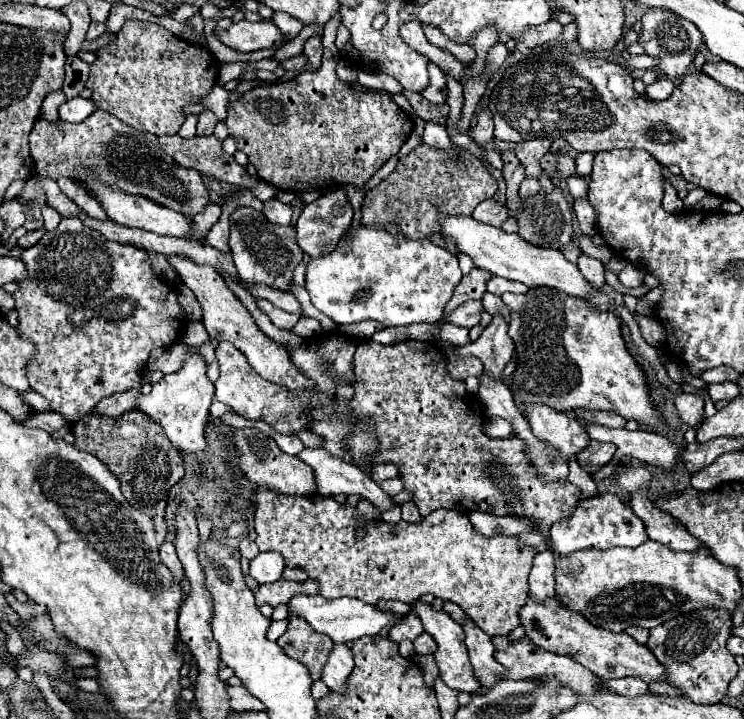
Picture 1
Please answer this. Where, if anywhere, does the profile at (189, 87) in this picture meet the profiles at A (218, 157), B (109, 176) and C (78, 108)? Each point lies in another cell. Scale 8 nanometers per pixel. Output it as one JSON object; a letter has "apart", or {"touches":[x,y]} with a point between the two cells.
{"A":{"touches":[167,134]},"B":{"touches":[126,123]},"C":{"touches":[95,102]}}

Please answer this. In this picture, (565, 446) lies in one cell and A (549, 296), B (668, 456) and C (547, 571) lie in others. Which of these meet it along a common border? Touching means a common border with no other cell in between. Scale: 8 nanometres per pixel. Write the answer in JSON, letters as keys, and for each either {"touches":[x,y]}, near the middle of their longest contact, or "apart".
{"A":{"touches":[548,406]},"B":{"touches":[584,428]},"C":"apart"}

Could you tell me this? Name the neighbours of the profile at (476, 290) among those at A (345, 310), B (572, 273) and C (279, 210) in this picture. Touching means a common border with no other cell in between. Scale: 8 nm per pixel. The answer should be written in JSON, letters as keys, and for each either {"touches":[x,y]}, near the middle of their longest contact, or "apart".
{"A":{"touches":[452,295]},"B":{"touches":[483,269]},"C":"apart"}

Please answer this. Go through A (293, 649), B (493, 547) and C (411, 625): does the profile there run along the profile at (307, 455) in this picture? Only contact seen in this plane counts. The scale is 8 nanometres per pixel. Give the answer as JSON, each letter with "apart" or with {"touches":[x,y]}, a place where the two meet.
{"A":"apart","B":{"touches":[324,495]},"C":"apart"}

